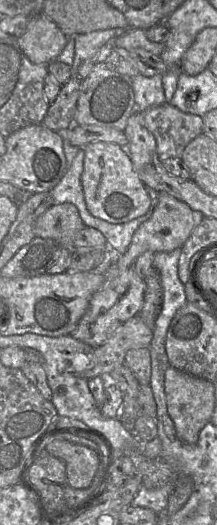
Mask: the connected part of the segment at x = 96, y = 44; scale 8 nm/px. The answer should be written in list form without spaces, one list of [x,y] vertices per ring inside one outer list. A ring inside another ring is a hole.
[[[111,28],[105,30],[96,30],[84,34],[78,34],[73,37],[75,45],[75,54],[73,59],[72,76],[78,78],[78,67],[86,60],[93,60],[97,51],[107,42],[112,41],[118,34],[123,32],[122,28]]]

